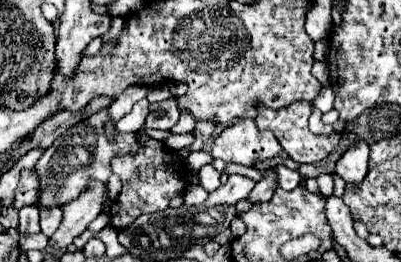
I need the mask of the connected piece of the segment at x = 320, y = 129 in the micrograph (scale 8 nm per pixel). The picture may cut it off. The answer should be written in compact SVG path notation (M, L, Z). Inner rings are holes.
M314 109L312 115L310 115L309 129L310 131L314 131L316 135L330 135L330 133L334 131L332 125L324 125L324 123L322 123L322 113L320 113L318 109Z

